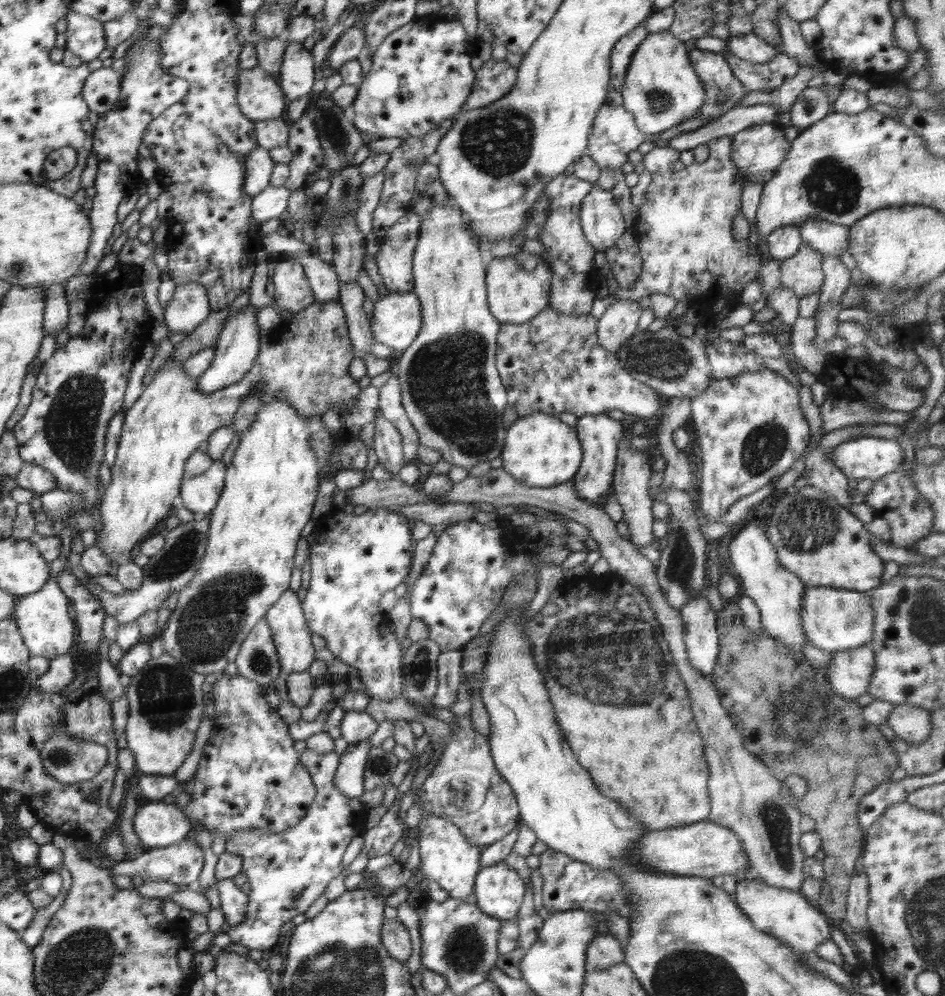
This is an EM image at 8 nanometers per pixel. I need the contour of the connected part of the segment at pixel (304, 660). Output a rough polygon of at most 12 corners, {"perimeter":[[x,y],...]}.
{"perimeter":[[290,588],[264,617],[282,675],[309,670],[316,650]]}

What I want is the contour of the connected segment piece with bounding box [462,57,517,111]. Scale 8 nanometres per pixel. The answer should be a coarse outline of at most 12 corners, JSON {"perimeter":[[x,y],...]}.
{"perimeter":[[490,58],[475,72],[462,111],[488,106],[512,90],[517,68]]}

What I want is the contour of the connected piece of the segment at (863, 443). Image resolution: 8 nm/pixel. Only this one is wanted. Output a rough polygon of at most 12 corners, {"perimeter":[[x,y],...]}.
{"perimeter":[[860,437],[834,448],[849,479],[878,480],[905,461],[896,439]]}

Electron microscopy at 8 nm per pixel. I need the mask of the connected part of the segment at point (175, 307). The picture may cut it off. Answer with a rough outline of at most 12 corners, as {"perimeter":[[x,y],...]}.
{"perimeter":[[176,285],[164,316],[169,334],[194,331],[211,313],[206,288]]}

